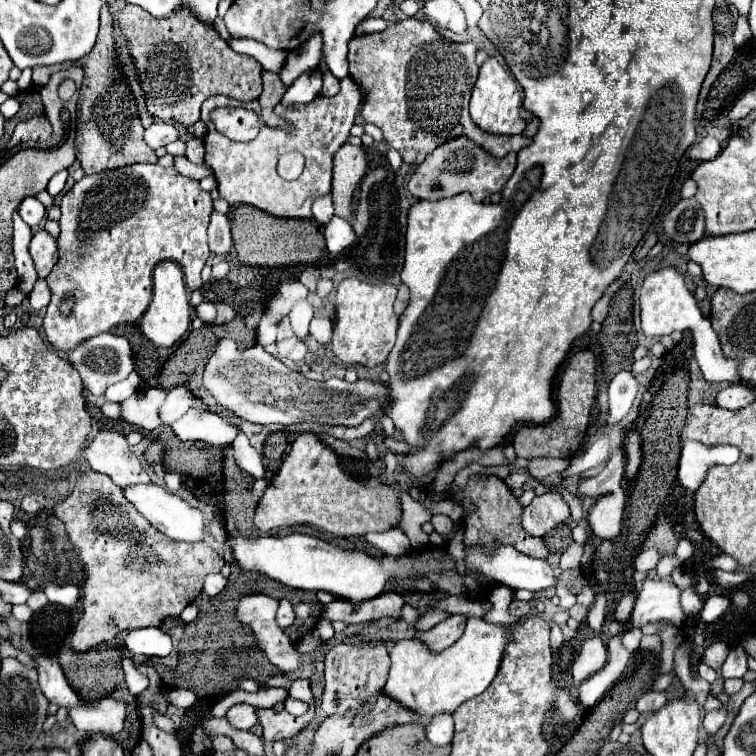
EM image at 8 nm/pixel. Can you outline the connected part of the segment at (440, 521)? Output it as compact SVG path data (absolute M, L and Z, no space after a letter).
M433 515L431 523L433 523L435 531L437 531L439 535L443 535L443 537L449 537L449 535L453 533L453 527L455 527L455 523L453 523L447 515Z

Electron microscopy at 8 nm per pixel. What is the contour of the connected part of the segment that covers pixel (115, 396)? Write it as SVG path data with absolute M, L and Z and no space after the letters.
M131 371L131 373L129 373L125 379L123 379L123 381L115 383L115 385L111 385L111 387L107 389L107 393L105 393L105 399L113 401L113 403L121 403L123 399L131 397L131 395L137 391L139 383L141 383L141 377L139 377L139 373L137 373L137 371Z

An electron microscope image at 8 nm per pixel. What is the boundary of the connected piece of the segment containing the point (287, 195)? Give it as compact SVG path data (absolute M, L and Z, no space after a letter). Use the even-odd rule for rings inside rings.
M345 77L341 79L341 91L335 95L335 97L323 97L323 95L317 95L311 103L305 103L305 105L289 105L289 107L283 107L281 103L275 107L275 115L287 119L293 123L293 131L291 133L285 133L281 129L271 129L267 127L263 121L261 121L261 131L259 135L253 139L253 141L247 141L247 143L239 143L239 141L231 141L227 139L225 135L221 135L213 123L209 121L209 113L211 109L215 107L243 107L243 109L251 109L255 111L259 117L261 117L261 109L259 109L259 103L257 101L235 101L235 99L229 99L229 97L209 97L203 107L201 107L201 121L207 125L207 135L205 135L205 163L213 169L215 173L215 179L219 183L219 195L229 203L229 205L241 205L241 203L247 203L247 205L253 205L269 215L275 215L275 217L285 217L285 219L311 219L311 203L321 197L321 195L329 195L331 193L331 177L333 177L333 155L337 153L337 149L347 141L349 137L349 129L353 127L353 121L355 121L355 113L359 109L359 91L353 83L351 77ZM289 151L297 151L297 153L303 153L305 157L305 169L303 173L295 179L295 181L285 181L279 177L277 173L277 159L279 155L283 153L289 153Z

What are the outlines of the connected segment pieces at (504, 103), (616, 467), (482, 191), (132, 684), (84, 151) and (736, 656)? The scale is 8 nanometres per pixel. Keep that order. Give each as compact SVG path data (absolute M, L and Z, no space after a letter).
M489 57L481 69L479 69L479 79L473 87L471 95L471 119L475 125L487 133L493 135L515 135L525 129L525 121L519 117L521 111L521 91L513 75L495 59Z
M621 443L615 453L609 459L609 465L591 479L583 479L579 485L579 493L583 493L583 497L601 497L601 495L609 495L613 493L619 485L621 479L625 475L625 445Z
M457 137L441 147L437 147L427 159L417 167L415 175L409 179L409 191L415 199L429 199L439 201L443 197L453 197L463 191L471 193L475 201L483 201L485 197L499 193L507 179L513 175L517 165L517 155L509 153L503 159L493 159L485 149L473 145L467 137Z
M125 655L121 657L121 665L123 665L123 671L125 671L125 679L127 679L127 687L129 687L129 691L131 691L133 695L143 693L143 691L147 689L147 685L149 685L147 677L145 677L143 673L139 673L139 671L135 669L133 661L131 661L129 657L125 657Z
M109 7L101 11L101 33L89 55L73 65L85 67L85 81L79 91L77 101L77 131L75 131L75 151L85 175L99 173L105 169L117 169L133 163L157 163L157 155L143 141L143 125L137 117L137 105L131 99L129 87L119 73L115 61L115 41L113 41L113 17Z
M735 647L729 651L723 663L723 677L743 677L747 673L747 651L743 647Z

